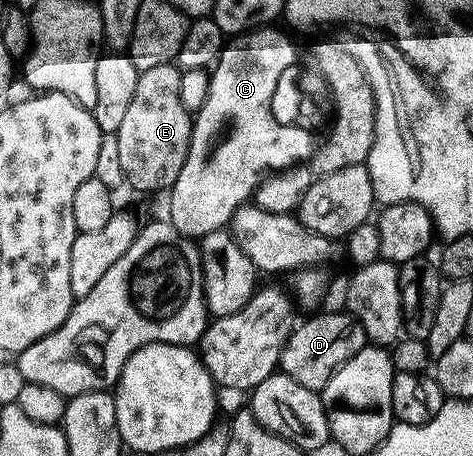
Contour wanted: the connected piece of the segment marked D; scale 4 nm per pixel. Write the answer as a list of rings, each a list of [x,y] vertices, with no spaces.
[[[342,311],[343,313],[321,312],[314,314],[319,314],[319,316],[304,321],[298,329],[295,327],[287,335],[280,361],[281,371],[285,375],[300,382],[300,386],[317,393],[321,393],[332,378],[332,374],[336,374],[336,370],[340,366],[344,366],[344,362],[348,362],[348,358],[352,358],[352,354],[356,354],[368,344],[360,322],[353,316],[345,311]]]

